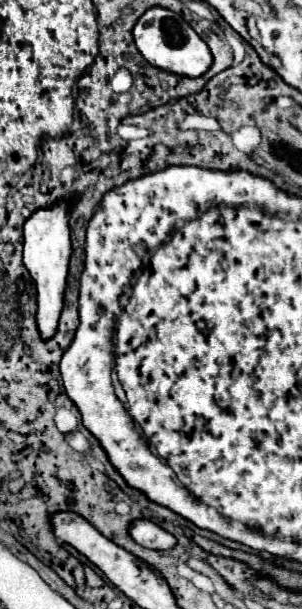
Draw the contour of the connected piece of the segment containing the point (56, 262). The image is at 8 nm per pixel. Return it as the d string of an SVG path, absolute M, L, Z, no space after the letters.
M57 202L53 208L37 210L23 228L23 262L29 270L31 278L37 286L37 324L43 338L51 338L57 330L57 320L63 308L63 292L67 286L67 264L71 256L71 240L69 240L69 210L65 202Z

